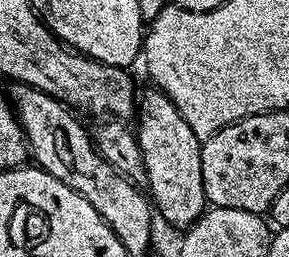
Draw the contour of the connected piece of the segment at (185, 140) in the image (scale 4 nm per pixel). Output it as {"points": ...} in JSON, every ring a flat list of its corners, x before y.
{"points":[[163,90,142,91,137,106,137,137,147,170,149,198,154,209,171,226,189,228,208,209,205,184,201,180,201,139,185,124,185,116,177,112,172,100]]}

